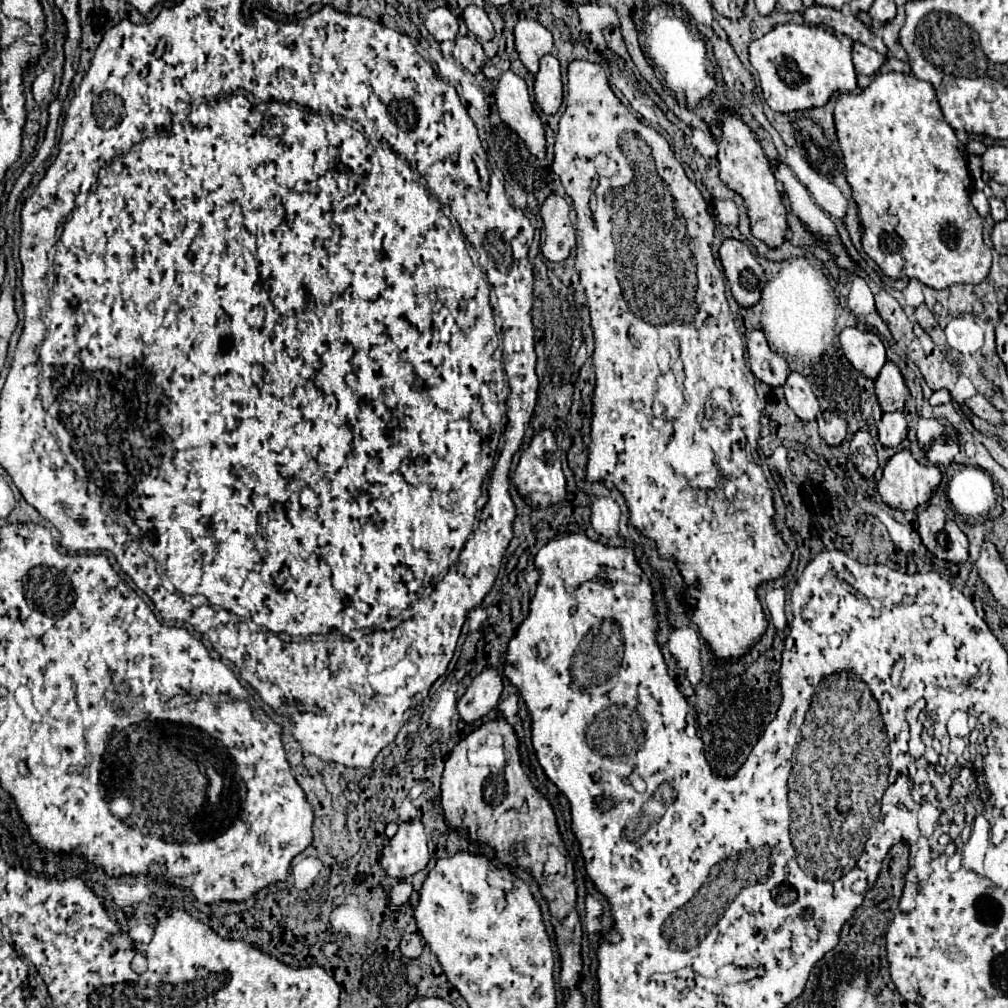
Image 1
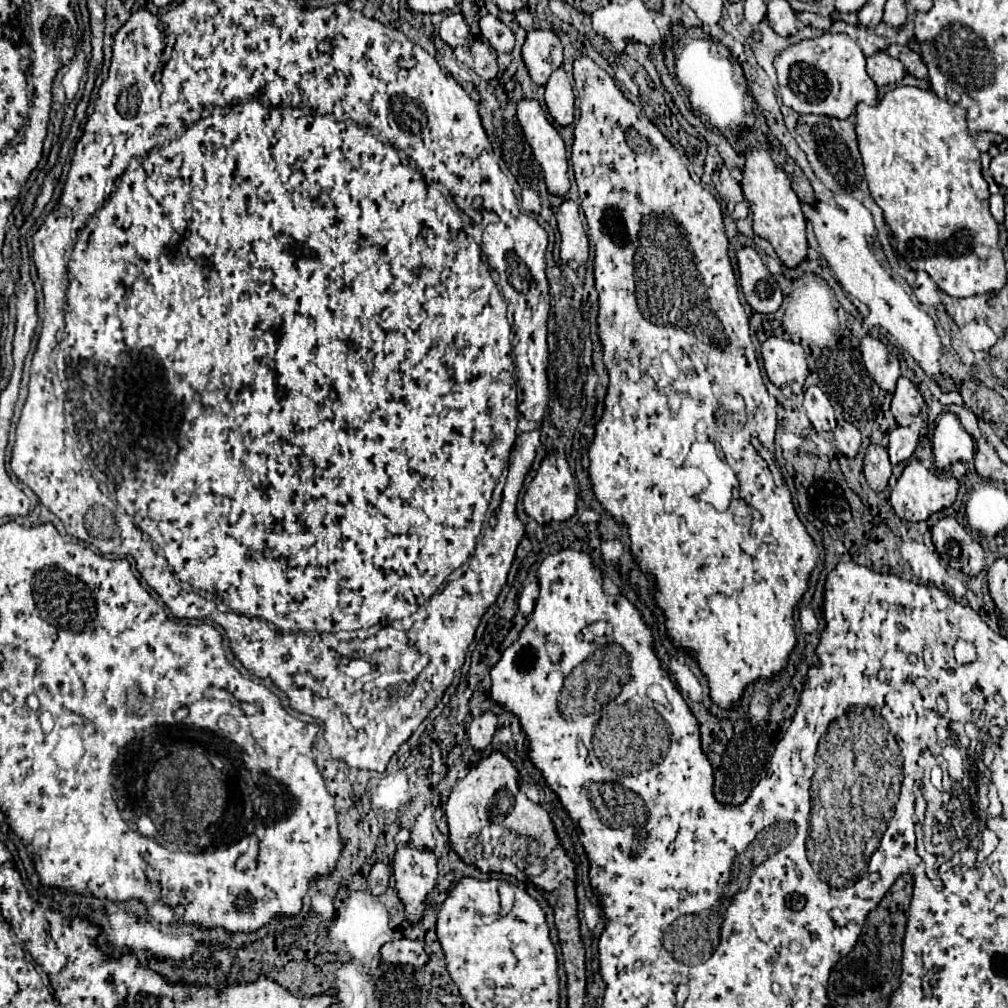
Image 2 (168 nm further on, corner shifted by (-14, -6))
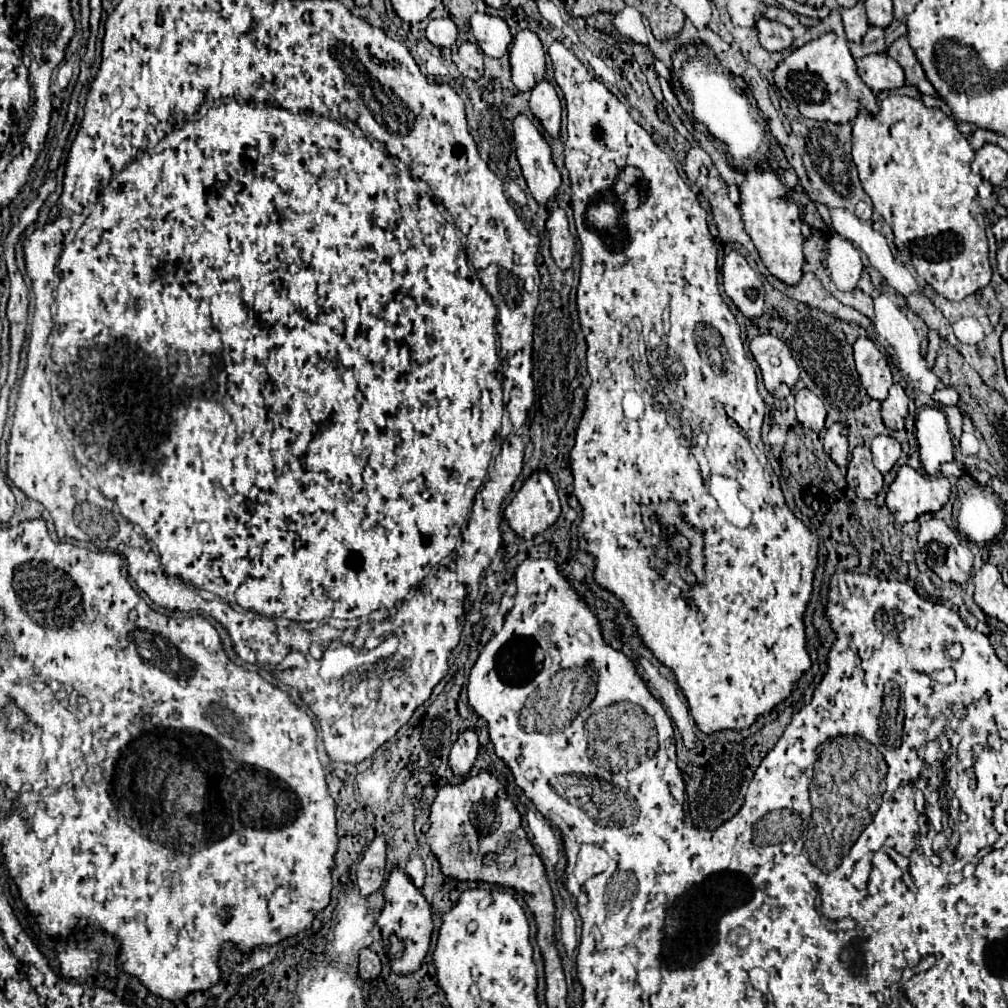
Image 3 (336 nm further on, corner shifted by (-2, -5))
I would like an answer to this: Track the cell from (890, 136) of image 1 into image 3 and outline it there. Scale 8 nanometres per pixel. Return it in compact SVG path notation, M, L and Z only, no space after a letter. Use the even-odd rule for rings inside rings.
M891 93L881 101L877 117L859 111L853 121L853 161L859 171L865 193L871 197L875 211L891 225L895 247L911 257L917 273L949 301L961 301L983 289L991 281L991 265L987 257L985 209L977 195L981 179L971 173L975 151L969 141L959 135L955 121L941 109L929 109L919 99Z

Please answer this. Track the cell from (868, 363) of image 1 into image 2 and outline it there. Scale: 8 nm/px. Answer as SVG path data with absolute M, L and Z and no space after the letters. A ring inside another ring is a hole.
M871 336L861 338L859 350L869 376L885 392L893 392L895 382L899 378L899 358L881 340L875 340Z

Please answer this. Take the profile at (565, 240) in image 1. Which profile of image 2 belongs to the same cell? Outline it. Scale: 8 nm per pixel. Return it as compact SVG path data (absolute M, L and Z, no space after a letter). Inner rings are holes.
M563 200L557 212L561 232L561 262L577 268L589 258L589 240L579 216L579 206L573 200Z

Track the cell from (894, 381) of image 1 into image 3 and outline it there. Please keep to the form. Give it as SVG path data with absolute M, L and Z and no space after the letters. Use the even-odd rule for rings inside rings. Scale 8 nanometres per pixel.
M895 383L889 389L889 397L881 403L883 423L889 431L903 429L903 423L905 423L905 417L907 417L907 407L909 407L909 397L905 395L903 387Z

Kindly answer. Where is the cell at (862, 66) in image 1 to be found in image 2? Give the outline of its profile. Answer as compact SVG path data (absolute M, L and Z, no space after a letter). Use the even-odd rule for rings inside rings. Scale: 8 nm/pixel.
M875 52L867 58L867 74L877 86L885 86L901 82L901 78L905 76L905 68L899 60L887 56L885 52Z

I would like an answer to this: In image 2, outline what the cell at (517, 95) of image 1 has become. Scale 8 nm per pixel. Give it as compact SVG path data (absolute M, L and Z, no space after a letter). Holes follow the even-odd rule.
M521 98L517 102L517 120L523 126L523 134L525 134L527 142L531 144L531 150L545 172L545 182L547 182L549 192L553 192L557 196L565 196L569 190L569 176L567 176L567 150L565 150L561 134L547 120L547 114L539 106L539 102L533 98Z

